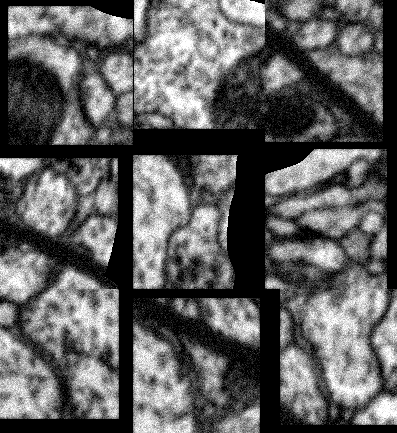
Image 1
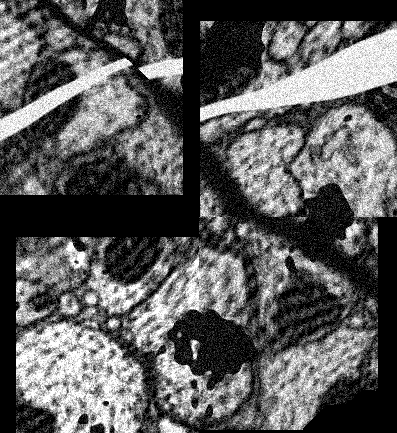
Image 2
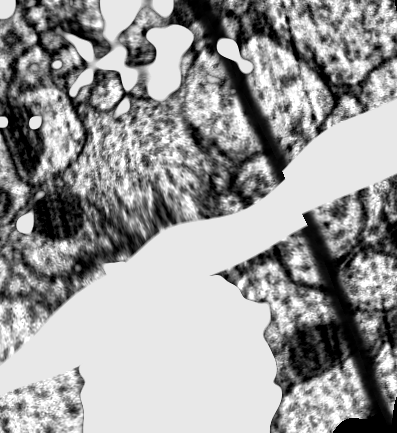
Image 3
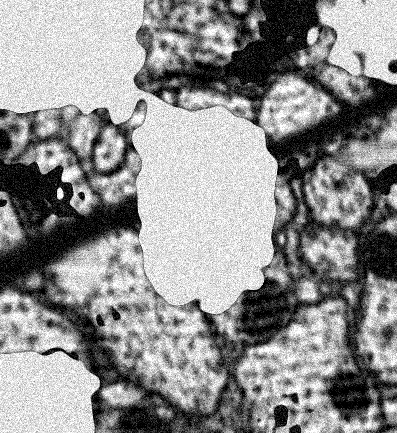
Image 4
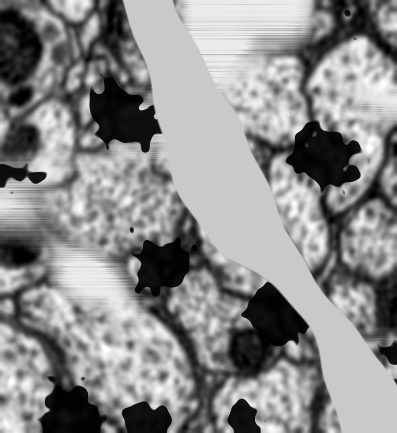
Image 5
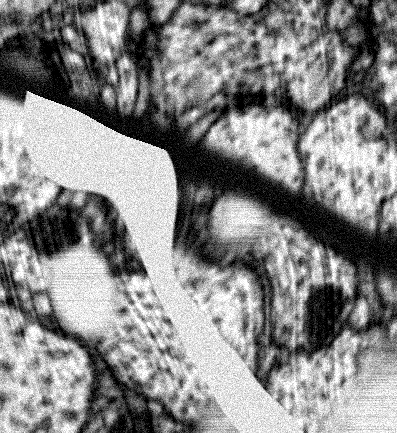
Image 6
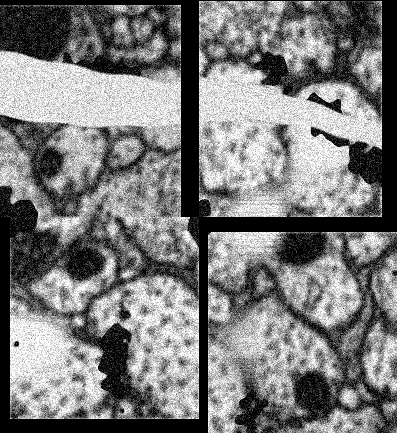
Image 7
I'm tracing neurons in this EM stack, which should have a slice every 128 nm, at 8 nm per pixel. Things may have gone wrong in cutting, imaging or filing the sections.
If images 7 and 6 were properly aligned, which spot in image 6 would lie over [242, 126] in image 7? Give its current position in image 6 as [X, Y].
[260, 129]

